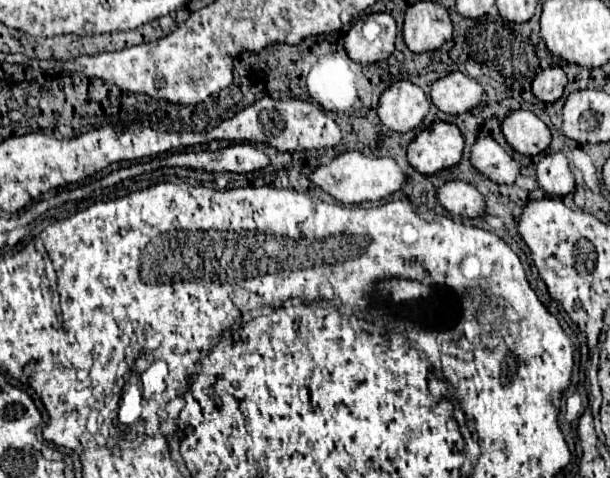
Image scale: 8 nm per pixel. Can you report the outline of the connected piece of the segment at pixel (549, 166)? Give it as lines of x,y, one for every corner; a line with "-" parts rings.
562,152
546,154
536,166
536,178
544,192
554,196
566,196
574,192
574,176
568,166
568,158

